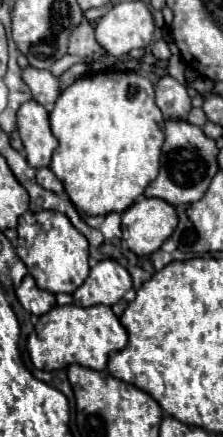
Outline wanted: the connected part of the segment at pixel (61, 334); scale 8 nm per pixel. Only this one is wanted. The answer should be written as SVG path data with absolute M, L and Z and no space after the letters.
M57 305L49 313L41 315L34 331L29 335L27 351L37 369L55 371L73 363L103 371L111 351L121 351L127 345L127 331L111 311L111 307L77 307Z

